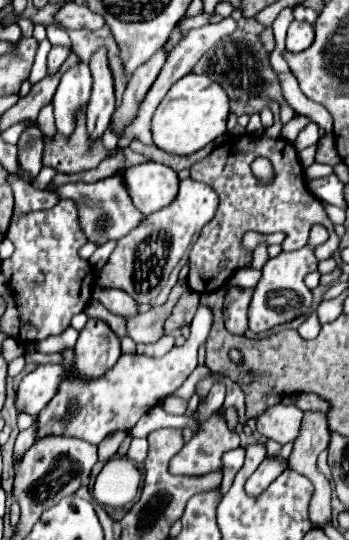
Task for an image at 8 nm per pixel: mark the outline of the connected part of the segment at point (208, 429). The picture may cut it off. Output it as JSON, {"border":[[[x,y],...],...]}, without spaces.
{"border":[[[216,412],[206,424],[200,424],[192,440],[170,460],[170,474],[206,476],[210,472],[222,472],[224,452],[238,446],[238,434],[228,430],[222,414]]]}

